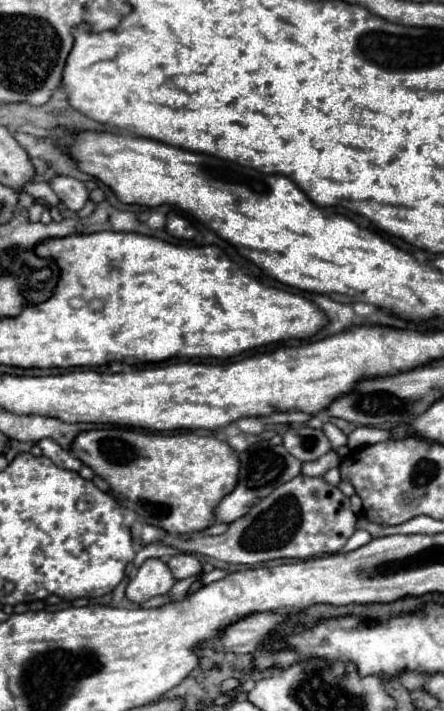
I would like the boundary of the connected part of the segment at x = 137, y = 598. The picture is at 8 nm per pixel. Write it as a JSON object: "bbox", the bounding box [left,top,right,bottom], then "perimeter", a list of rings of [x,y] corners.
{"bbox":[127,558,175,604],"perimeter":[[[149,558],[137,570],[137,576],[127,584],[127,600],[131,604],[143,604],[153,596],[167,594],[173,588],[175,580],[165,562]]]}

